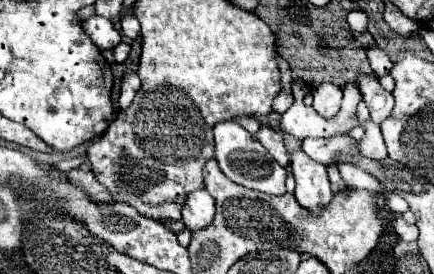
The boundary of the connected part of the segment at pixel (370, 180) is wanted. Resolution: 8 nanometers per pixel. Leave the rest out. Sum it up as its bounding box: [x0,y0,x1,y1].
[339,162,381,192]

